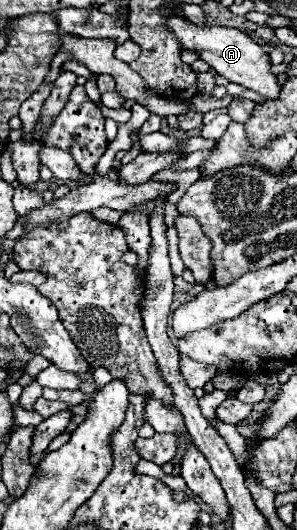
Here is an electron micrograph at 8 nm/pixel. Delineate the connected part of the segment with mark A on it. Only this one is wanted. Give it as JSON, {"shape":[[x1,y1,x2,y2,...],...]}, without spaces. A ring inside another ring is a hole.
{"shape":[[167,16,165,24,171,28,171,32,175,34,175,38,179,40,183,50,191,50,199,56,199,60,207,62,219,76,225,76,229,82,237,82,243,84,249,90,255,90,257,94,261,94,263,98,277,98,279,96,279,84,275,74,271,74,269,66,269,56,267,52,263,52,263,48,253,42,245,32,237,30,237,28,227,28,227,26,219,26,219,24,193,24,191,20,183,18,183,16]]}

